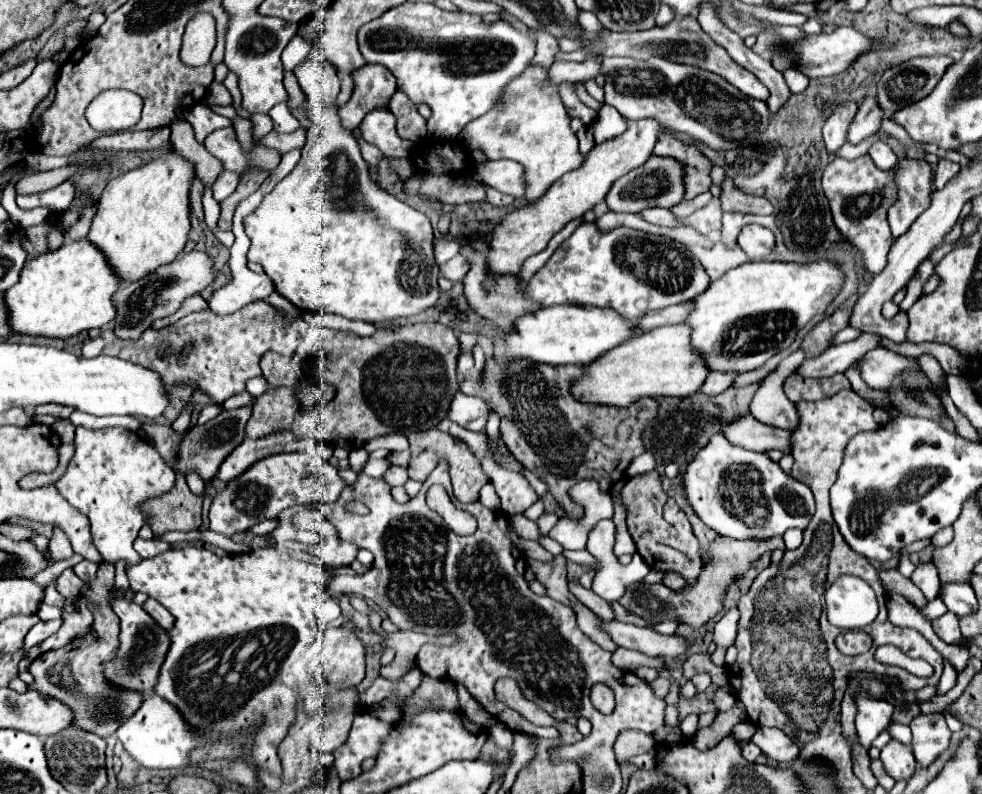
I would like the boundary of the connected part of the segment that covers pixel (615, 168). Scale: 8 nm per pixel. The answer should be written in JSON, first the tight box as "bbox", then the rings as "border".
{"bbox":[488,119,660,277],"border":[[[642,119],[642,121],[628,121],[628,131],[620,137],[614,137],[606,143],[596,145],[586,157],[580,169],[566,173],[560,177],[548,193],[538,199],[534,205],[524,205],[508,215],[502,215],[502,219],[494,225],[492,231],[492,245],[488,249],[488,263],[490,263],[490,277],[506,275],[506,273],[518,273],[522,263],[530,257],[542,251],[554,233],[558,233],[568,221],[582,217],[586,211],[590,211],[596,203],[600,203],[612,183],[626,175],[628,171],[640,167],[646,163],[646,159],[652,155],[656,137],[660,133],[660,123],[654,123],[654,119]]]}

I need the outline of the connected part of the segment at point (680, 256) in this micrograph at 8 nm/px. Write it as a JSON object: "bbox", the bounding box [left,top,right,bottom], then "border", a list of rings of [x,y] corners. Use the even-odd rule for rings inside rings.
{"bbox":[526,223,710,319],"border":[[[582,223],[548,259],[548,263],[534,273],[526,287],[528,299],[542,303],[544,307],[572,303],[572,305],[596,305],[596,307],[612,307],[620,311],[620,315],[628,315],[628,319],[640,319],[650,309],[664,309],[670,305],[684,303],[688,299],[698,297],[710,285],[710,277],[696,257],[688,257],[688,253],[676,245],[668,237],[648,235],[642,231],[614,229],[612,233],[598,233],[592,223]]]}

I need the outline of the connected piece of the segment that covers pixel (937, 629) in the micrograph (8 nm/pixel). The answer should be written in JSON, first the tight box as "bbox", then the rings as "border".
{"bbox":[932,611,964,645],"border":[[[950,611],[938,619],[932,621],[932,627],[934,627],[934,633],[948,645],[962,645],[964,643],[964,637],[960,633],[960,627],[958,627],[958,615],[952,615]]]}

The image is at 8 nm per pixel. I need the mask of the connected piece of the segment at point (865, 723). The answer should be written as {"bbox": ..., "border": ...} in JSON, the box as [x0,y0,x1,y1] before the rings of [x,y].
{"bbox":[856,689,894,749],"border":[[[862,689],[856,691],[856,705],[858,705],[856,731],[860,737],[860,745],[864,749],[870,749],[872,741],[888,727],[894,705],[890,705],[884,699],[872,699]]]}

